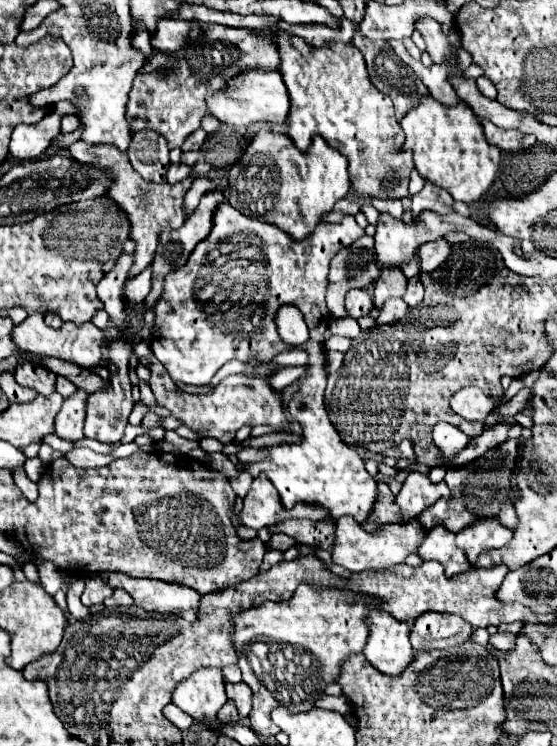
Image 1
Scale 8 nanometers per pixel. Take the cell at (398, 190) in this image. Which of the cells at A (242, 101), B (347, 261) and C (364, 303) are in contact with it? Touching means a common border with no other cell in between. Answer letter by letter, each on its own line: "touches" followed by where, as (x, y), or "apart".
A: touches (288, 93)
B: apart
C: apart

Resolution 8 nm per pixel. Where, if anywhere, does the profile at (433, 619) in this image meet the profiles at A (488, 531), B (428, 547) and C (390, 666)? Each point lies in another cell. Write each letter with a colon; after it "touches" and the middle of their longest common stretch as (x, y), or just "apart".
A: apart
B: apart
C: touches (409, 637)

